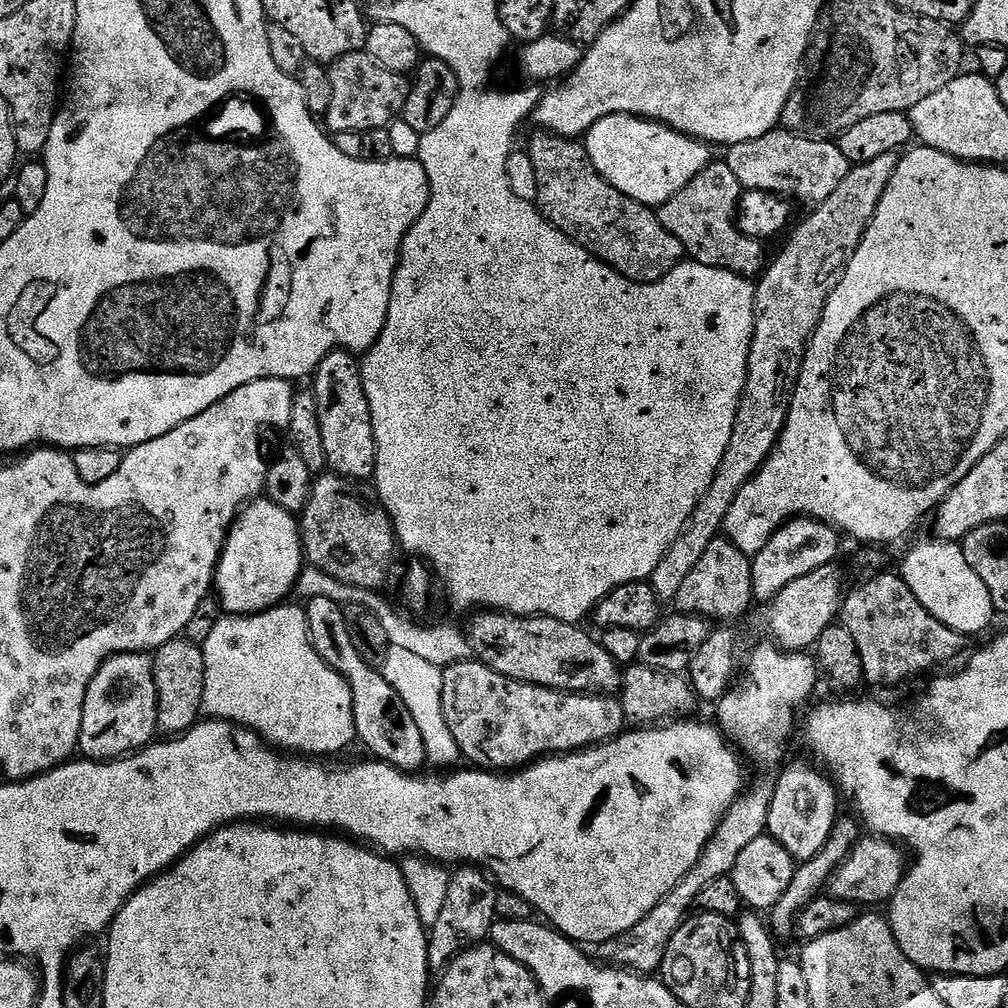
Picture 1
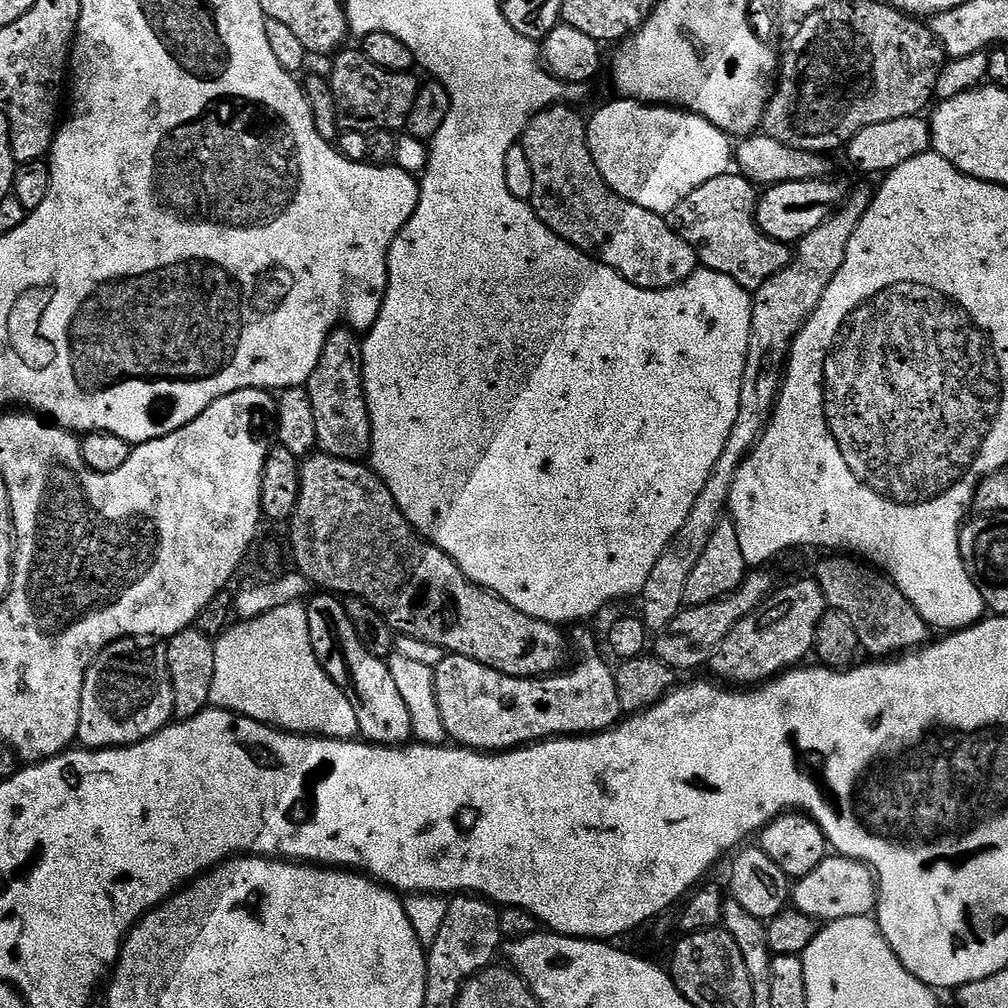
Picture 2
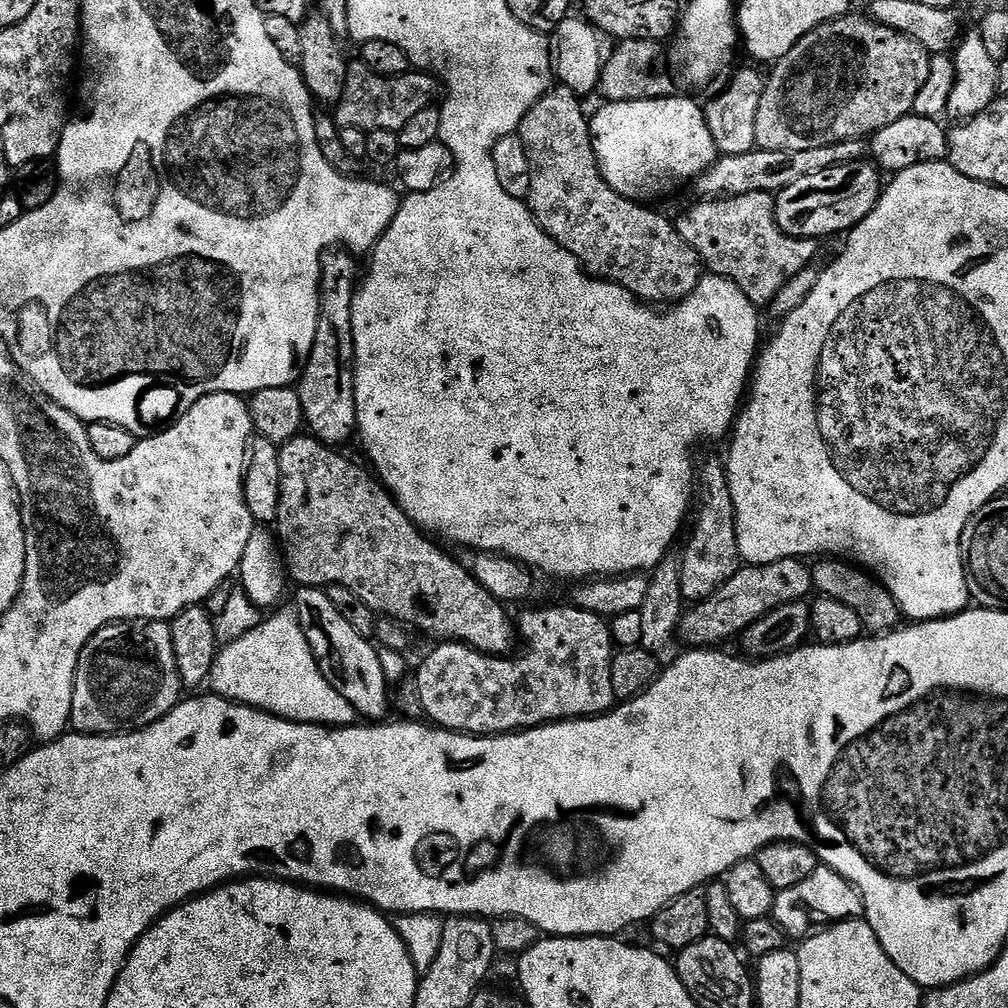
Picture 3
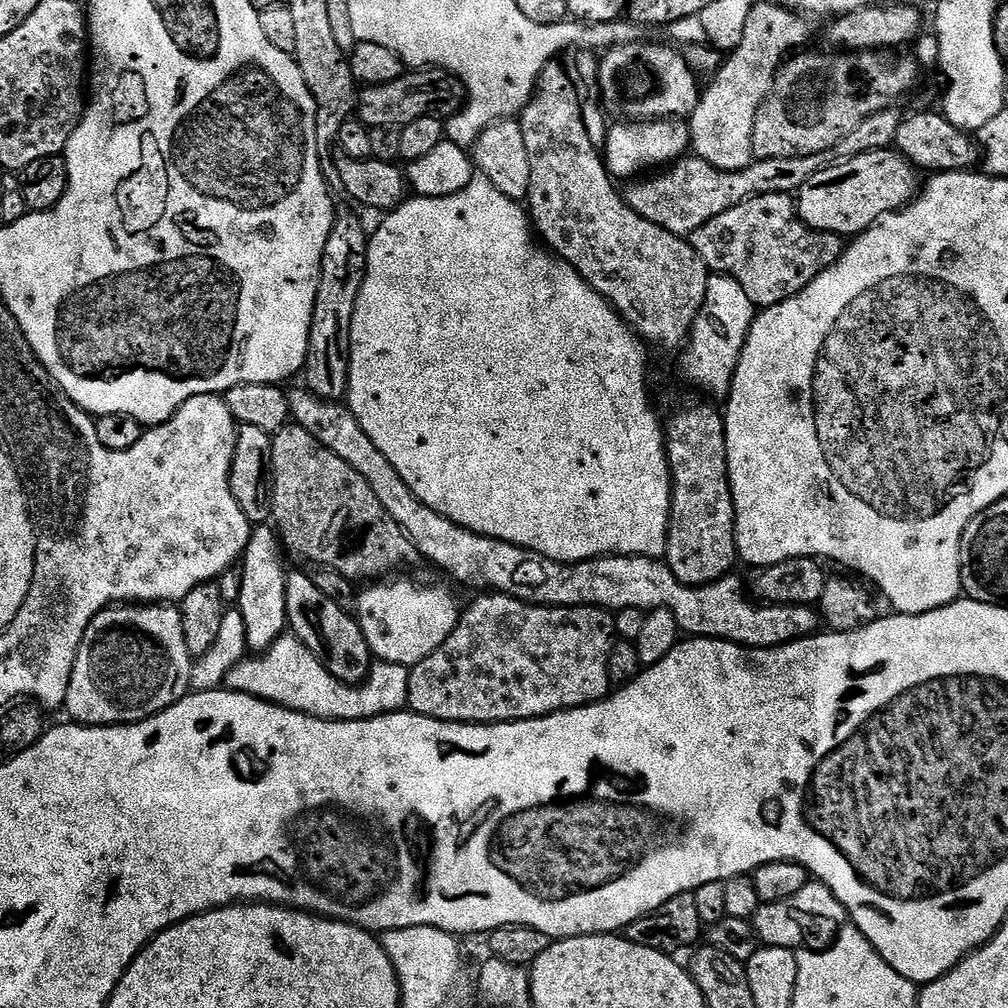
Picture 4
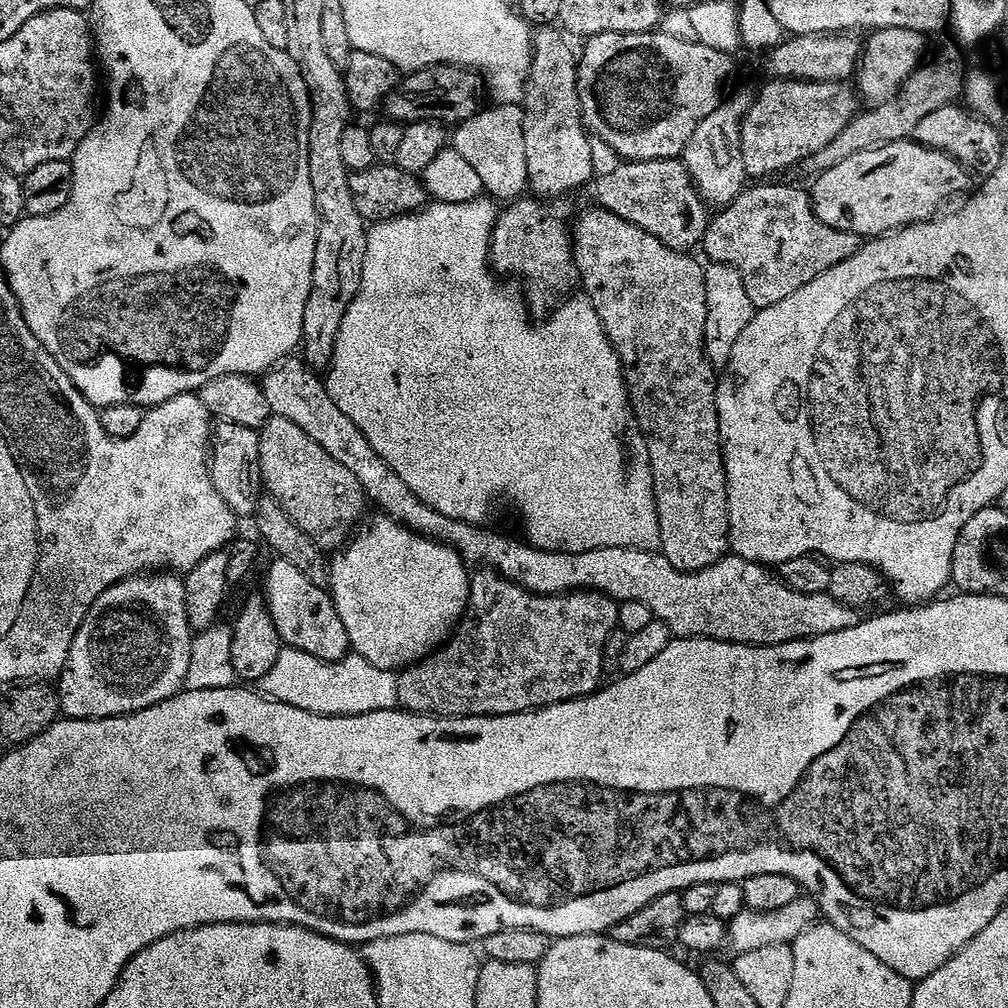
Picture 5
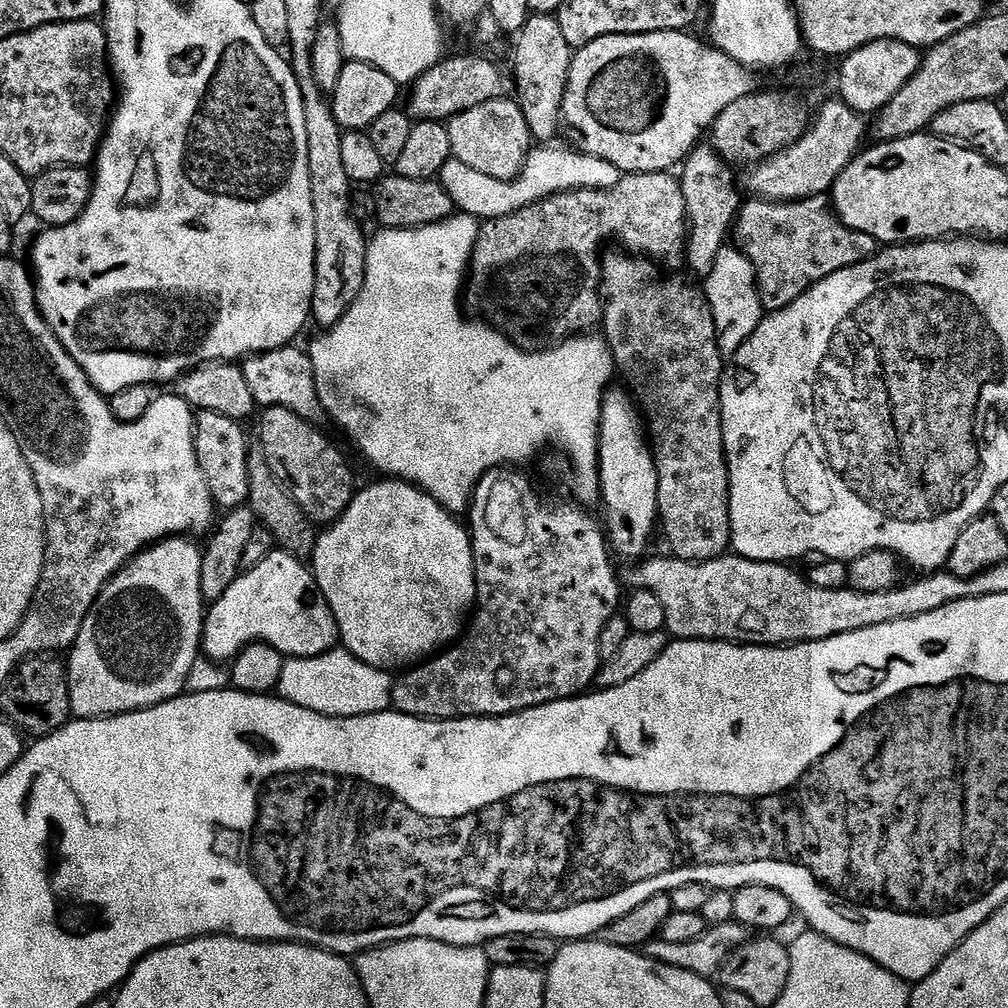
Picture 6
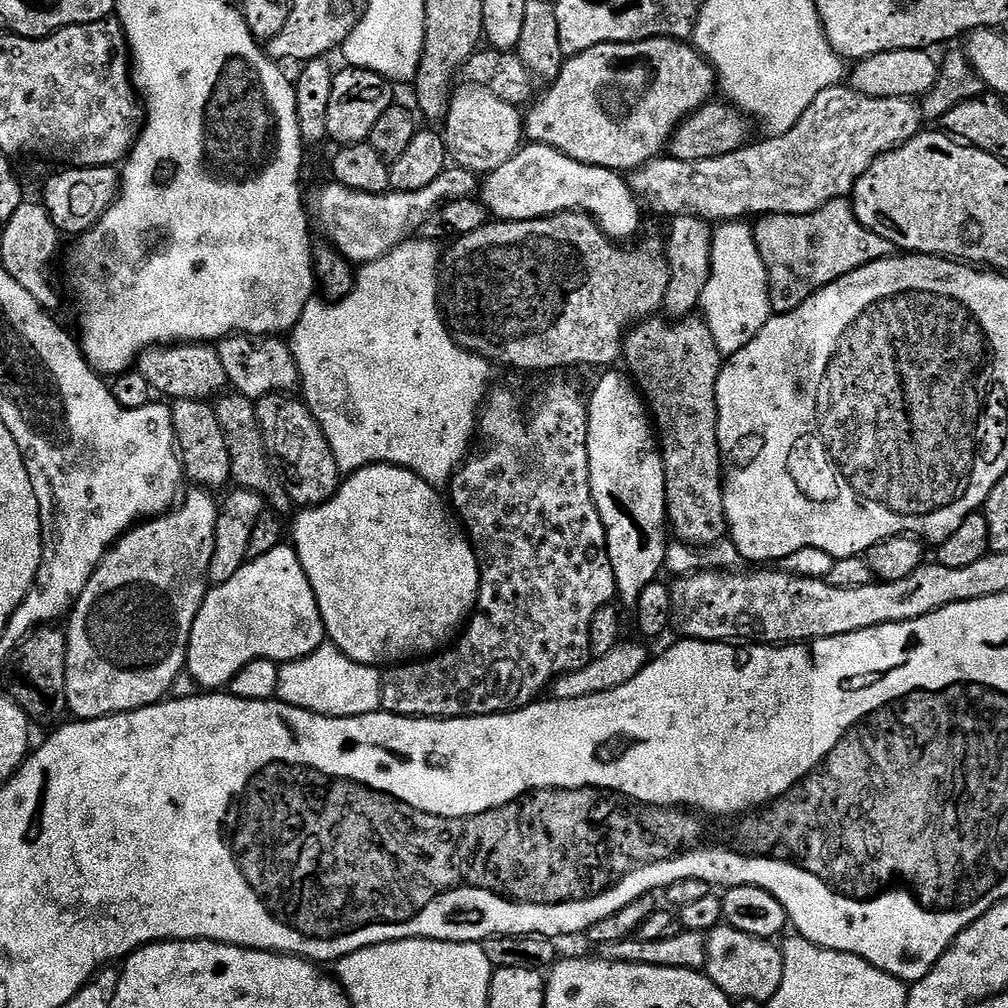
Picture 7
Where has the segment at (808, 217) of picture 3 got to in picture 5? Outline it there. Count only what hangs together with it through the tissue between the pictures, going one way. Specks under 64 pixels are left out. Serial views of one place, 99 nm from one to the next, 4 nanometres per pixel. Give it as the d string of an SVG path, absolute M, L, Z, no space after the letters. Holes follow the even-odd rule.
M911 139L894 142L894 146L882 146L882 150L854 154L854 158L838 162L838 166L815 177L816 185L810 188L810 195L818 218L826 222L826 226L834 226L834 230L846 230L862 238L875 238L907 228L910 224L925 224L933 219L951 196L969 191L968 176L969 169L961 166L957 160L951 160L944 152L924 148Z

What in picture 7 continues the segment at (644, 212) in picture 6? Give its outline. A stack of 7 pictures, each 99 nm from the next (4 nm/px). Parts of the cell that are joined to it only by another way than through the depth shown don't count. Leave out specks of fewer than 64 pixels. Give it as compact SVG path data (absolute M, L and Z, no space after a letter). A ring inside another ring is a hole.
M556 212L537 220L502 220L489 222L470 234L453 239L452 249L442 256L442 315L452 337L467 352L491 362L505 364L508 368L521 368L524 372L548 372L551 368L576 368L585 364L588 368L607 369L624 355L624 337L641 320L655 317L663 309L666 286L670 284L668 253L663 239L644 240L637 248L621 246L600 229L600 225L587 212Z

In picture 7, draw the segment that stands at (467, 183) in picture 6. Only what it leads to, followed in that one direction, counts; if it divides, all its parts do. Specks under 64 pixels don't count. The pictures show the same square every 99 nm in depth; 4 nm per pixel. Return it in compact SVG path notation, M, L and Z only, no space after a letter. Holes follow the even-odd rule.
M535 142L525 143L514 154L514 158L510 158L510 162L505 162L498 166L498 170L483 177L482 203L497 221L537 220L543 216L552 216L556 212L587 212L600 225L600 229L617 242L631 241L628 239L640 228L640 212L642 213L642 205L637 200L636 193L621 173L593 164L583 164L562 154L557 148Z

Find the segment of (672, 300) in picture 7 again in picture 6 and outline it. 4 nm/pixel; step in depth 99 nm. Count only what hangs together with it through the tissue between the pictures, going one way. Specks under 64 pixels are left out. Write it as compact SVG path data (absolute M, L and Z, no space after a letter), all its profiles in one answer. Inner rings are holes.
M697 146L693 148L682 165L684 176L679 177L680 189L684 191L688 234L686 239L686 268L700 278L707 278L714 270L718 254L726 247L727 238L736 223L736 213L740 210L742 196L732 185L729 165L715 147Z

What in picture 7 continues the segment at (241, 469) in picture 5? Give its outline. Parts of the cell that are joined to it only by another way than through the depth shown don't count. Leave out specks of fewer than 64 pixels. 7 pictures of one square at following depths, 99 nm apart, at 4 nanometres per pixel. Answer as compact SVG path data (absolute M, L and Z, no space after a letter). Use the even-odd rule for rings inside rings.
M177 400L171 405L172 421L176 431L176 446L180 453L180 463L184 466L185 477L193 485L205 490L227 489L232 480L230 470L230 450L226 446L226 434L222 432L222 426L216 417L216 409L211 403L203 400Z

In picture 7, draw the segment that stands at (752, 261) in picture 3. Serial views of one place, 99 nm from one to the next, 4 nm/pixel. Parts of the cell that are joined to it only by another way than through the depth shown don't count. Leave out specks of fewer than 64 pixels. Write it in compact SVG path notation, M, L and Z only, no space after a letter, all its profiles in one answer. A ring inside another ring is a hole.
M848 198L826 202L826 206L814 210L810 214L770 214L759 217L755 221L752 233L758 246L758 254L766 266L768 293L772 295L772 311L776 314L789 312L802 306L802 302L806 302L806 298L810 298L818 290L830 286L838 278L842 278L862 266L870 266L870 262L886 260L894 252L892 244L886 242L886 238L874 234L874 230L866 230L866 226L862 226L862 222L858 222L852 209L852 201Z

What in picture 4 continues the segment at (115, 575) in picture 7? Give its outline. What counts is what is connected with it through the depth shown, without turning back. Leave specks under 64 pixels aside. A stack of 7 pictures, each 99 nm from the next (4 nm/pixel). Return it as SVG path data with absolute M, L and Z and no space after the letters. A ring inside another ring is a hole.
M129 602L110 608L103 608L99 614L86 626L86 634L76 651L74 670L70 674L70 686L64 699L64 708L71 719L78 724L89 726L107 726L109 724L136 724L140 720L150 718L159 712L165 712L172 704L177 704L182 697L187 696L192 687L192 665L194 657L186 650L186 634L182 634L182 614L179 607L168 602Z

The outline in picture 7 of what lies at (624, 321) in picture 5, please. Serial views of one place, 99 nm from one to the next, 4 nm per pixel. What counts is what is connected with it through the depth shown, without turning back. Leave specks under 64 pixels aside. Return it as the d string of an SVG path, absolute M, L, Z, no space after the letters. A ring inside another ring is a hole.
M699 315L660 319L641 320L629 331L624 337L622 364L625 364L623 367L627 375L631 377L640 395L643 396L651 419L654 421L660 456L664 459L666 502L671 535L691 548L703 550L728 536L716 405L716 387L722 353L714 342L714 334L710 334L710 326Z

